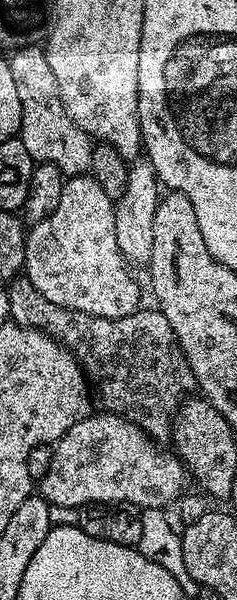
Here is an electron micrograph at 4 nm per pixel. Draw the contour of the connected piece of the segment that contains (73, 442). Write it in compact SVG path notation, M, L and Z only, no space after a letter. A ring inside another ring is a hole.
M91 413L86 418L74 423L62 434L61 439L53 444L52 461L48 473L40 481L40 494L52 506L72 506L80 508L85 503L130 503L133 507L169 508L169 503L177 504L180 496L187 490L188 472L177 454L169 450L161 451L159 444L141 431L132 421L123 415L109 413Z

